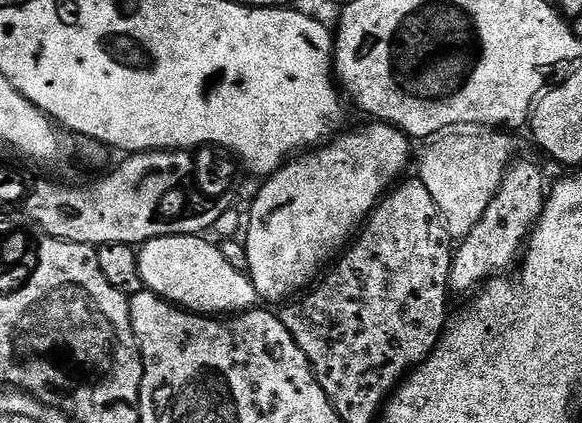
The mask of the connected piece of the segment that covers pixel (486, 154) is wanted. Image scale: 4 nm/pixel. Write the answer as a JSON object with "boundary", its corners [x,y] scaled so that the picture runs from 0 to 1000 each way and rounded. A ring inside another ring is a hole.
{"boundary":[[[777,312],[751,324],[730,359],[718,421],[739,444],[739,463],[746,463],[777,565],[796,567],[842,492],[887,355],[887,336],[873,317],[878,314]]]}

